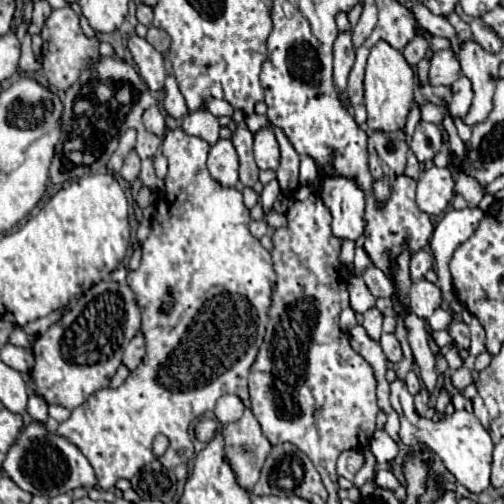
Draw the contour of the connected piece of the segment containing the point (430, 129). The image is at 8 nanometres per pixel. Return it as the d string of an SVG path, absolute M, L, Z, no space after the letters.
M420 120L410 142L410 150L414 152L418 162L432 160L440 148L442 148L442 130L430 122Z

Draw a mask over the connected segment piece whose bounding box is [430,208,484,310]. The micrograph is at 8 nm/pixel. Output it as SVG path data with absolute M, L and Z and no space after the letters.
M480 208L448 210L432 232L430 250L434 256L434 270L438 274L436 286L440 288L442 293L441 308L443 310L448 310L451 301L455 299L450 270L448 270L452 254L464 240L468 240L474 234L482 216L484 216L484 212Z

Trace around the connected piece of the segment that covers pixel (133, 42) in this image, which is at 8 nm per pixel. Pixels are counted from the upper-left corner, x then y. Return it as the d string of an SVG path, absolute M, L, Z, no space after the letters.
M132 32L128 36L128 50L138 66L138 72L142 76L142 80L148 84L148 88L152 92L158 92L164 88L164 78L166 78L166 70L164 70L164 58L158 50L154 50L144 38L140 38L136 32Z

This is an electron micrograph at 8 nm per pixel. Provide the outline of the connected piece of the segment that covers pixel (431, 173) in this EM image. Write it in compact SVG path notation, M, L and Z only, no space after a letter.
M430 168L422 172L416 188L416 204L422 212L430 216L440 216L446 212L454 198L454 180L448 168Z

